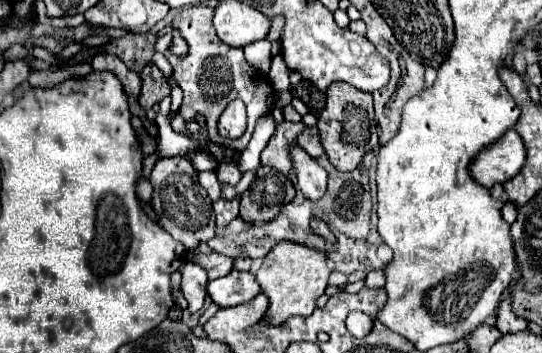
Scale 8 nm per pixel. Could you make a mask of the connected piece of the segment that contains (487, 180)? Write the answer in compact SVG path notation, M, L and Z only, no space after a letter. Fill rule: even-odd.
M512 128L492 148L488 146L470 166L472 176L486 188L514 178L526 164L526 146L520 134Z

